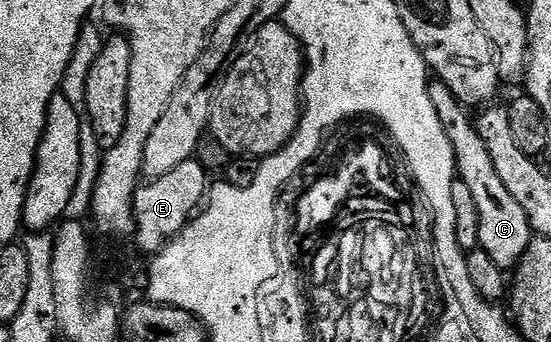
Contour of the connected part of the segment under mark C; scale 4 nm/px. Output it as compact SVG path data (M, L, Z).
M437 79L430 81L430 98L432 107L436 107L436 115L440 115L440 127L444 127L444 135L448 135L454 148L454 158L458 161L457 176L468 183L472 196L476 199L476 208L480 211L478 244L481 249L488 251L492 263L507 271L513 270L532 240L528 215L524 215L520 203L512 199L508 187L504 187L500 180L496 166L492 163L492 155L488 155L488 147L484 147L484 139L480 139L477 124L466 114L469 113L467 106L461 105L450 88Z

